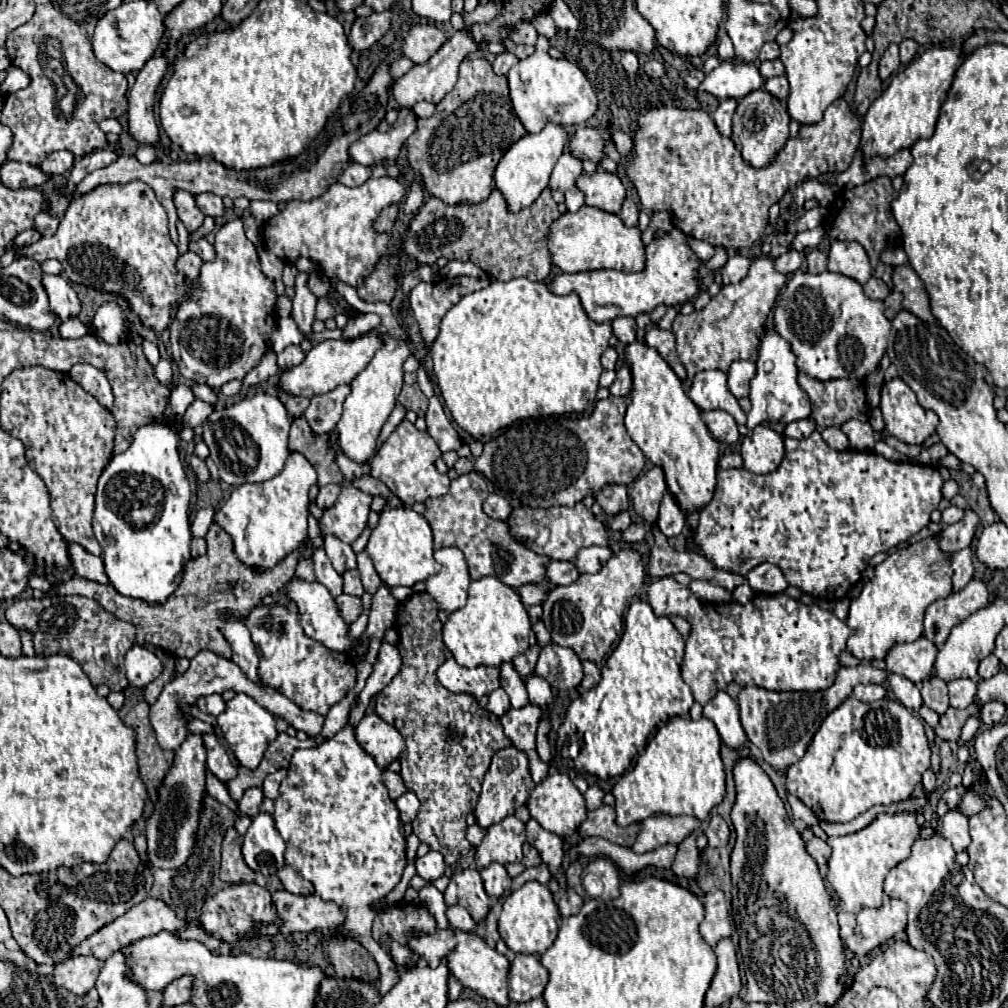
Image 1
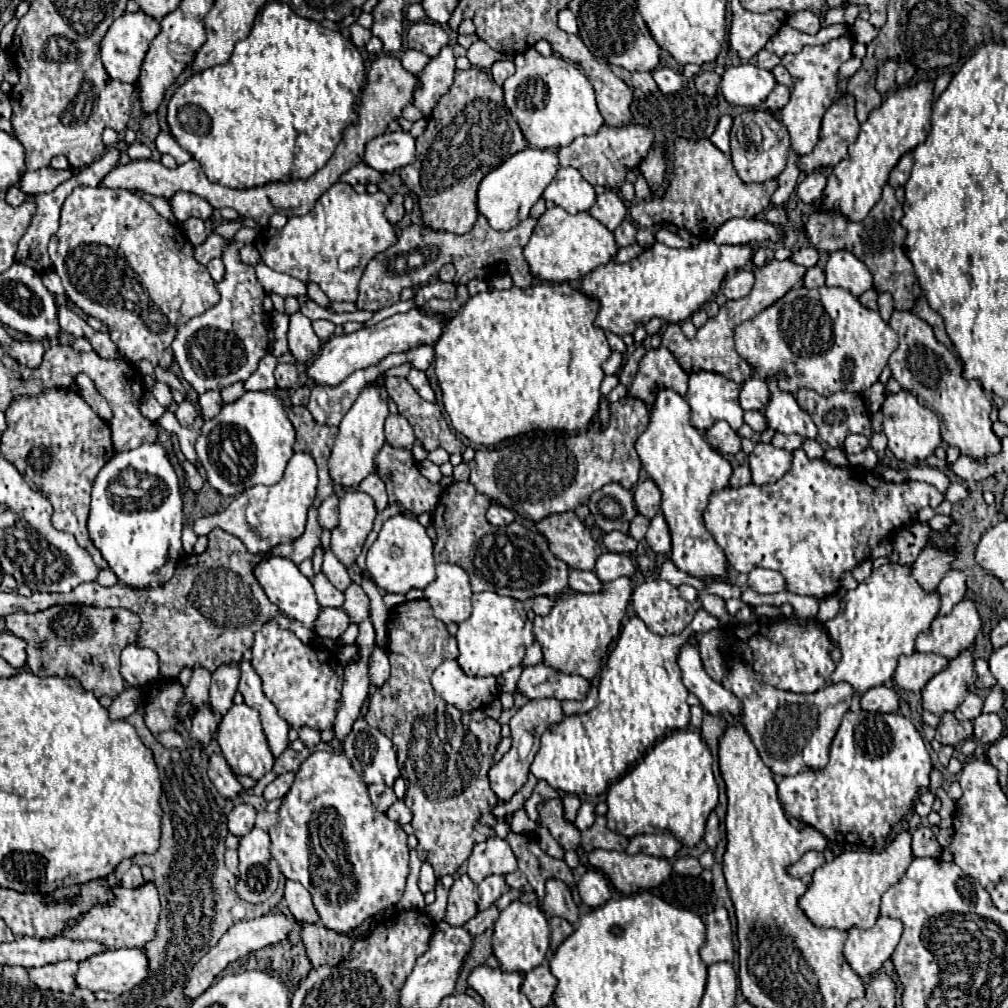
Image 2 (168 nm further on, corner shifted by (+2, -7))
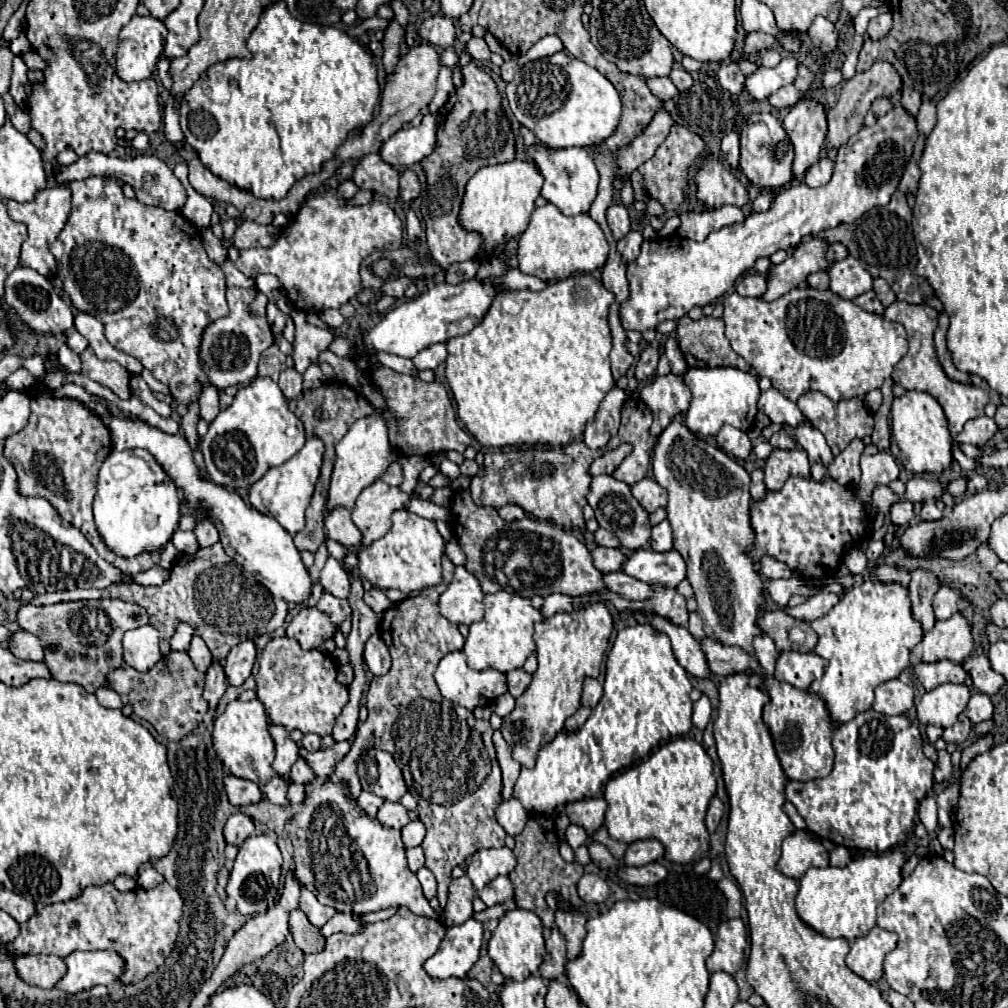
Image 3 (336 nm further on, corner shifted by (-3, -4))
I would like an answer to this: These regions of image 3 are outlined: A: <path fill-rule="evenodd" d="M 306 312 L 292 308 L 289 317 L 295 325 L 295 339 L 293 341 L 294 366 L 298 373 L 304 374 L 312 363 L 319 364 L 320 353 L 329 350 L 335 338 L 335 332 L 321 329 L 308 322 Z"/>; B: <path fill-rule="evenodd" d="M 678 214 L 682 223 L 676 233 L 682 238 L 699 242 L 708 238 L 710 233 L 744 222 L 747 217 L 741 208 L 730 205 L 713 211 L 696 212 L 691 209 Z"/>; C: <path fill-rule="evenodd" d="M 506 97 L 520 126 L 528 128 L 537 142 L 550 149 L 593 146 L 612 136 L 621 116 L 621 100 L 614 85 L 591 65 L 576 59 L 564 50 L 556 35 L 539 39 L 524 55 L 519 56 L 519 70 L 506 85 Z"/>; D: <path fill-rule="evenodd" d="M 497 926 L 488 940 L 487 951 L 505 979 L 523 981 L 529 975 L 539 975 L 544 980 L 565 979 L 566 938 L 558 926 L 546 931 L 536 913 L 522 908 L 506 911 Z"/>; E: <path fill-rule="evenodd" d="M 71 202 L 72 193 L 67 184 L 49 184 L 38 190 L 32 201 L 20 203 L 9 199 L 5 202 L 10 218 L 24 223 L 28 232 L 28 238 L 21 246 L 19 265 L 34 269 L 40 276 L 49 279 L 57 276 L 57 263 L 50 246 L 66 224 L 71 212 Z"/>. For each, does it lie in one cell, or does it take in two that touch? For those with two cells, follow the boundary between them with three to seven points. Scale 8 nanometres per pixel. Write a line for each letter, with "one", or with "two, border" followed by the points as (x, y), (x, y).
A: one
B: one
C: two, border (563, 50), (530, 60), (519, 66)
D: two, border (546, 931), (544, 938), (546, 952), (538, 967), (538, 974)
E: one

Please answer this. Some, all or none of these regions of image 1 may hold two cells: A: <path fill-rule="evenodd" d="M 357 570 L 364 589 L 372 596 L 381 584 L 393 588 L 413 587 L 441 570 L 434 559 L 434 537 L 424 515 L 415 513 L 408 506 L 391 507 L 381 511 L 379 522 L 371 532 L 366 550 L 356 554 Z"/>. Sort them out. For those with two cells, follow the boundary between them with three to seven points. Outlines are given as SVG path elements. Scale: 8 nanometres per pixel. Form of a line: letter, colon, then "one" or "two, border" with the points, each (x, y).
A: two, border (366, 549), (373, 566), (382, 583)

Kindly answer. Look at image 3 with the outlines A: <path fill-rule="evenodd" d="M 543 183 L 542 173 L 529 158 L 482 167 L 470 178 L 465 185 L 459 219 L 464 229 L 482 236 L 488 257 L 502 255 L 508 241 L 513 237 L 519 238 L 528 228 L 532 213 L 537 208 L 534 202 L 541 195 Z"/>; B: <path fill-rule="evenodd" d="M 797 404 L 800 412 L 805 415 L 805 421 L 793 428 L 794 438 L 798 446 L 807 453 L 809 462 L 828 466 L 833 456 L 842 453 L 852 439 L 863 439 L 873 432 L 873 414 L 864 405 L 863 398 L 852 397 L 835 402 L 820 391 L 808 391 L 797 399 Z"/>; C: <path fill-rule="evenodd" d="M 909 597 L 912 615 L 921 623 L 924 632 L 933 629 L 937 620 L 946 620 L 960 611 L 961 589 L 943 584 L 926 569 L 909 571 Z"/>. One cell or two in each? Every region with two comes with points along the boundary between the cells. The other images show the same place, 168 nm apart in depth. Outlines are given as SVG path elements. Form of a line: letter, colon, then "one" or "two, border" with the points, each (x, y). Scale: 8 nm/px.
A: one
B: two, border (805, 420), (823, 434), (825, 442), (833, 455)
C: two, border (943, 584), (935, 592), (931, 602), (932, 612), (937, 619)

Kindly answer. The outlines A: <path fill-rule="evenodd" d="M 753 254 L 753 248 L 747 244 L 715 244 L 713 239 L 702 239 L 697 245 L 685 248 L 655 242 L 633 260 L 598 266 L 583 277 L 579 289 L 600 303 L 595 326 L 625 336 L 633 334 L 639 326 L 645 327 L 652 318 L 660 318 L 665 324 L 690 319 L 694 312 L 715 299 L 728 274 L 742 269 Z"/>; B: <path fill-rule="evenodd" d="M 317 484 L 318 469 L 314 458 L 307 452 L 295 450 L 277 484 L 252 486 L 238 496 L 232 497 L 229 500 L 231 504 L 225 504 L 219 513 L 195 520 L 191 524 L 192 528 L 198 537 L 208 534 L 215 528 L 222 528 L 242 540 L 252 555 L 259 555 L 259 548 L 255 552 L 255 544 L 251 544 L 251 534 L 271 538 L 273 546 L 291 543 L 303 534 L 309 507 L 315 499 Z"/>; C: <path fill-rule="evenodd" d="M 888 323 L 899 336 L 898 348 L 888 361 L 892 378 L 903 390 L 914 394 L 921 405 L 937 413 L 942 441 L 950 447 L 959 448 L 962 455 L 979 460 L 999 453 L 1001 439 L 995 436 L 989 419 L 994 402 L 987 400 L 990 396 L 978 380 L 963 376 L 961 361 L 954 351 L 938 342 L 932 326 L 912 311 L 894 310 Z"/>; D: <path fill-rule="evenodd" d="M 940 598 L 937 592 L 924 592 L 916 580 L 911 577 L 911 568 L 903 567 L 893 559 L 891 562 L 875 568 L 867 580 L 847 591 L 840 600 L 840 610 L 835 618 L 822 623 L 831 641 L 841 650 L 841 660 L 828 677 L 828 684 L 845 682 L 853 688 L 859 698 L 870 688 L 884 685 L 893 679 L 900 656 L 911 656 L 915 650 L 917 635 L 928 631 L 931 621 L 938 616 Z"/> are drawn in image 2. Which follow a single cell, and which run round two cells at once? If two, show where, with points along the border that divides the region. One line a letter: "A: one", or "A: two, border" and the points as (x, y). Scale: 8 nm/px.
A: one
B: one
C: one
D: one

